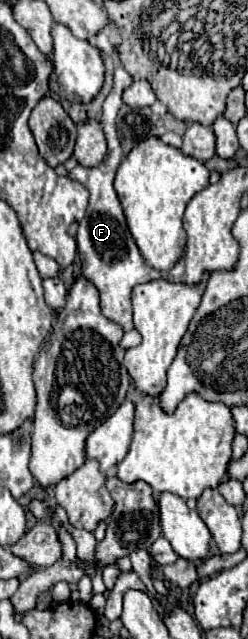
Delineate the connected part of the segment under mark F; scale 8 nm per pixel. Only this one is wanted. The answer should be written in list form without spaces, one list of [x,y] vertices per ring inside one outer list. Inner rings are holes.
[[[117,64],[115,74],[113,74],[113,88],[103,102],[103,110],[101,110],[101,118],[99,118],[107,141],[105,160],[103,160],[103,164],[95,166],[95,168],[77,166],[69,172],[71,180],[77,180],[79,184],[83,184],[89,190],[87,214],[79,222],[79,230],[77,230],[77,238],[75,238],[79,258],[81,258],[81,274],[99,290],[103,316],[107,320],[119,324],[123,328],[123,332],[133,330],[133,310],[131,310],[133,286],[161,278],[161,272],[147,266],[147,262],[143,260],[129,228],[127,228],[123,208],[121,208],[121,204],[117,200],[117,192],[113,188],[113,178],[115,178],[117,166],[121,164],[121,158],[123,158],[123,150],[121,150],[121,144],[119,144],[119,138],[115,132],[115,116],[123,104],[121,94],[131,84],[133,84],[133,78],[123,70],[121,64]]]

